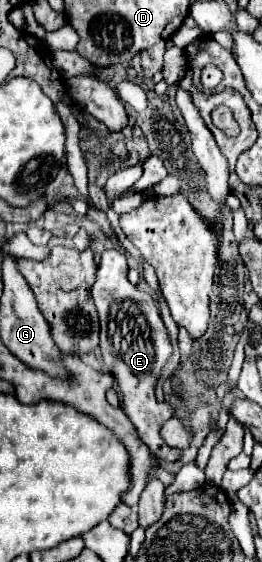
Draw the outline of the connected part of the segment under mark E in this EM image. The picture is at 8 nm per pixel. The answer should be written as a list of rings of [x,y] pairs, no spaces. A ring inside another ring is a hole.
[[[106,250],[102,254],[102,262],[98,266],[98,278],[92,286],[92,298],[100,316],[100,350],[102,360],[110,368],[112,376],[120,384],[124,392],[124,408],[130,422],[136,426],[140,440],[150,448],[152,454],[164,460],[178,460],[180,450],[170,448],[160,438],[160,426],[172,418],[172,406],[168,402],[158,402],[154,396],[156,380],[162,374],[162,366],[172,354],[172,346],[168,340],[166,326],[162,322],[160,310],[154,304],[152,296],[146,292],[138,292],[126,278],[128,264],[126,256],[118,250]]]

